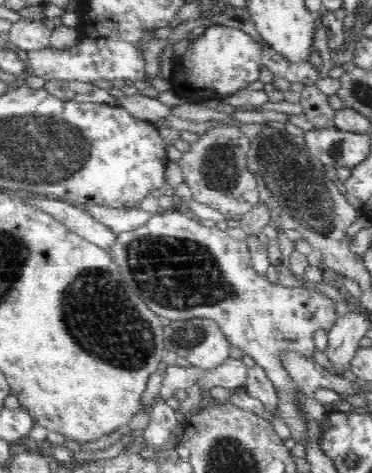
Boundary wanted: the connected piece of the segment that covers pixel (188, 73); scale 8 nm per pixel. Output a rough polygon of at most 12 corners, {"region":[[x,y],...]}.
{"region":[[215,25],[174,63],[187,102],[223,101],[261,68],[316,84],[321,67],[291,61],[267,41]]}

